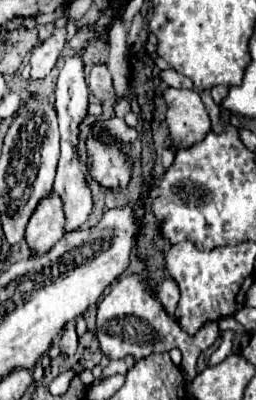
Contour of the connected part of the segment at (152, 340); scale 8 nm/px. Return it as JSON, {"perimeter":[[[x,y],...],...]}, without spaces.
{"perimeter":[[[135,274],[119,278],[111,286],[111,292],[101,300],[97,310],[97,340],[101,352],[107,358],[123,358],[131,354],[137,360],[141,360],[151,352],[169,352],[171,348],[179,348],[182,353],[180,369],[187,384],[197,376],[195,372],[197,356],[205,348],[209,348],[217,338],[219,338],[217,322],[207,322],[207,326],[203,326],[203,330],[199,330],[199,334],[195,336],[187,334],[185,330],[179,330],[177,322],[163,310],[159,300],[147,292],[145,282]]]}

